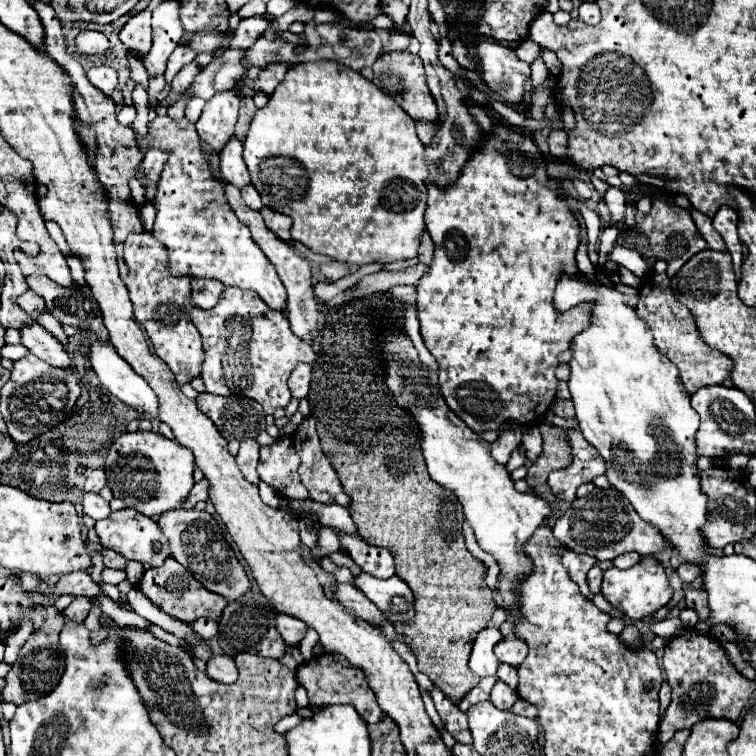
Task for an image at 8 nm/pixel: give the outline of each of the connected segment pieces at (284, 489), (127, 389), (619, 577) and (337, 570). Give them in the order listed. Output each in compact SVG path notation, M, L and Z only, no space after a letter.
M277 439L275 443L261 447L259 455L261 457L259 457L257 473L265 483L275 487L283 497L289 499L309 497L297 473L299 455L295 453L295 447L289 439Z
M91 343L89 363L101 379L101 385L117 399L147 415L151 421L159 419L159 397L141 375L135 375L129 363L121 359L109 343Z
M647 555L637 565L633 565L631 569L625 569L625 571L621 571L617 567L607 569L603 575L601 593L623 615L627 615L631 619L645 619L669 603L673 589L669 587L665 569L659 565L659 561L653 555Z
M323 559L323 567L325 567L325 571L331 571L337 577L339 583L351 583L351 585L355 585L355 575L347 567L337 567L329 559Z

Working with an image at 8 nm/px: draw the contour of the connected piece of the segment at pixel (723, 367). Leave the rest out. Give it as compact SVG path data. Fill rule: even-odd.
M651 271L643 277L643 287L649 287L649 291L641 291L641 293L645 293L645 297L639 297L635 311L637 311L639 319L651 329L651 333L655 337L655 347L679 367L679 375L681 375L685 389L693 395L701 387L719 385L725 379L729 379L733 361L727 355L711 349L703 341L703 337L697 331L695 317L691 315L691 311L687 307L683 307L675 299L671 285L669 285L669 277L665 273Z

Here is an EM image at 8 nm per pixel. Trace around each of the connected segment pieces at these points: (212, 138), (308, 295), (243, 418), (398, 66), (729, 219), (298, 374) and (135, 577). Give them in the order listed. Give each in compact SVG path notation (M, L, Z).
M235 91L215 93L207 101L197 121L199 137L205 143L209 143L213 149L221 151L229 141L229 137L233 135L237 115L239 115L239 95Z
M225 185L225 191L227 191L227 201L229 205L233 207L235 215L249 227L251 231L251 237L253 241L261 247L261 251L267 255L267 259L275 265L285 289L287 289L287 319L291 323L291 331L303 339L305 343L313 343L315 339L315 333L319 331L319 305L317 305L317 299L315 299L315 293L313 293L313 283L311 283L311 267L309 267L309 261L299 257L293 249L293 245L289 241L283 241L279 237L275 237L275 233L271 233L267 229L267 225L263 223L263 217L259 211L253 211L249 209L241 195L239 195L239 189L237 187L231 187L231 185Z
M205 391L199 393L197 405L215 423L227 441L255 439L267 427L263 407L241 395L223 397Z
M393 51L393 53L385 53L381 55L375 65L373 65L373 83L387 93L389 97L393 97L415 121L427 121L427 123L435 123L437 119L437 105L435 99L425 83L425 69L423 69L423 61L419 59L419 55L413 55L409 51Z
M723 205L713 217L713 227L721 233L723 241L727 243L727 251L733 255L733 271L735 271L735 277L739 279L743 253L741 253L741 241L737 235L737 211L729 205Z
M299 365L291 373L289 379L289 389L295 399L303 399L309 393L309 383L311 383L311 365Z
M129 561L127 563L127 579L129 579L129 583L131 585L137 585L139 583L139 579L141 579L141 575L143 575L143 565L141 563L135 563L135 561Z

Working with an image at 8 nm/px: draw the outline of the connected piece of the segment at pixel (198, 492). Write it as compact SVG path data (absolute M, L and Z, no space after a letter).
M201 479L201 481L195 483L195 487L191 489L191 495L189 495L185 507L191 509L191 507L195 507L197 501L205 501L207 497L209 497L209 481L207 481L207 479Z

